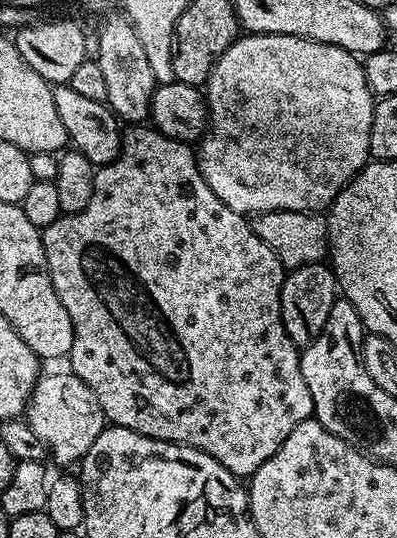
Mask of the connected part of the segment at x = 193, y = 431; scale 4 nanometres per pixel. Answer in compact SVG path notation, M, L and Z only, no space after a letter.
M134 125L129 130L123 134L122 148L116 158L95 170L95 188L88 205L74 215L63 214L56 221L52 221L52 225L41 228L42 244L48 261L48 273L52 281L52 289L56 289L56 297L60 297L60 305L64 305L64 309L68 309L68 317L72 317L72 349L68 356L69 370L76 377L80 377L80 381L84 381L84 385L88 385L88 389L92 389L92 393L96 393L96 401L100 401L100 409L113 426L132 429L136 433L160 441L185 443L187 447L208 453L208 457L220 461L220 465L224 465L224 469L228 469L236 476L252 476L256 473L256 469L260 469L260 465L264 465L264 461L268 461L268 457L272 457L272 453L276 453L276 449L280 449L280 445L284 445L284 437L288 437L288 433L292 433L292 429L296 429L296 425L300 425L300 421L311 418L314 413L312 393L308 393L308 385L304 385L304 373L300 373L300 361L302 360L300 348L297 343L292 341L292 337L288 337L288 329L284 329L284 321L282 320L280 297L282 296L282 282L286 280L287 272L276 252L268 249L268 245L264 245L264 241L260 241L260 237L256 237L251 220L241 211L228 209L228 205L224 205L224 201L220 201L220 197L216 197L216 193L212 193L212 189L200 173L198 156L191 144L181 143L178 139L168 137L164 133L154 130L153 126L150 125Z

